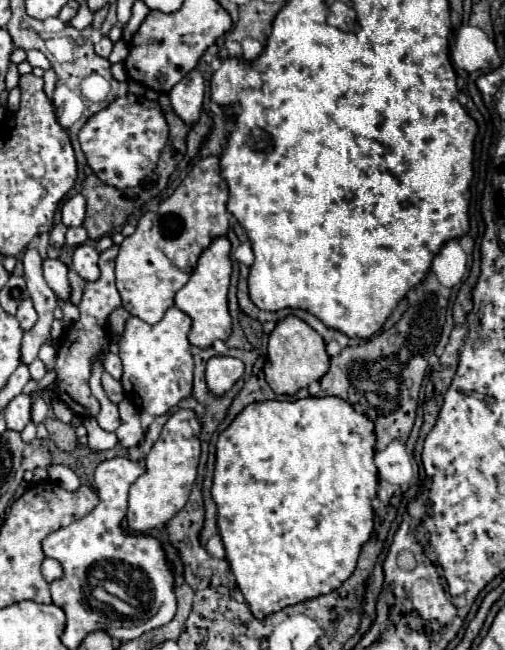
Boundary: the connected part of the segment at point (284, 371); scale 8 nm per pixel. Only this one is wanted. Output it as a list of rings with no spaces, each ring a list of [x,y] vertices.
[[[289,315],[279,321],[273,333],[269,335],[267,361],[263,371],[269,387],[275,393],[297,393],[299,389],[309,387],[313,381],[319,381],[329,371],[329,355],[325,351],[325,341],[305,321],[295,315]]]

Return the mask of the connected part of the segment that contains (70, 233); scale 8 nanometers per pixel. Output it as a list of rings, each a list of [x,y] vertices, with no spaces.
[[[69,227],[69,229],[67,229],[67,245],[69,245],[69,247],[79,247],[79,245],[83,245],[87,239],[89,239],[89,237],[87,237],[85,227]]]

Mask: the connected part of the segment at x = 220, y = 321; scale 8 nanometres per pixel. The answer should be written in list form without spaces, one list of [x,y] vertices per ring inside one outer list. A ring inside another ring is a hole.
[[[217,237],[199,257],[199,263],[177,295],[175,295],[175,305],[185,311],[191,319],[191,333],[189,333],[189,343],[195,347],[211,347],[215,339],[225,341],[231,333],[231,315],[227,309],[227,289],[229,289],[229,279],[231,279],[231,259],[229,259],[231,243],[227,237]]]

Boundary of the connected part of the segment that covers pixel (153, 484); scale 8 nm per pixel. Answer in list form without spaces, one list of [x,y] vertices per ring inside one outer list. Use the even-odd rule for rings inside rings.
[[[193,409],[175,411],[165,423],[157,443],[151,447],[147,461],[147,473],[141,475],[129,489],[127,523],[135,533],[147,533],[155,527],[163,527],[189,499],[191,487],[197,477],[197,465],[201,455],[201,423]]]

